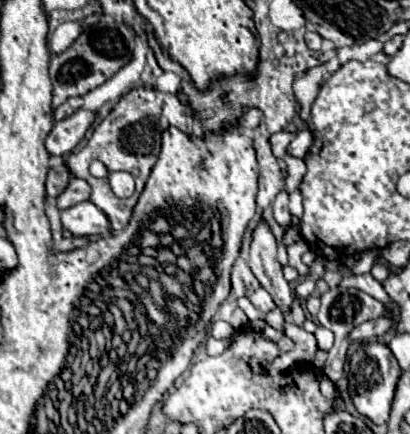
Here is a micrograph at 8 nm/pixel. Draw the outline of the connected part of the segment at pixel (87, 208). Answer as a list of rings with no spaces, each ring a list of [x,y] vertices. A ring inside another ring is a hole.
[[[82,202],[62,210],[62,226],[74,236],[94,236],[106,234],[110,222],[106,220],[106,216],[102,216],[100,208],[90,202]]]

